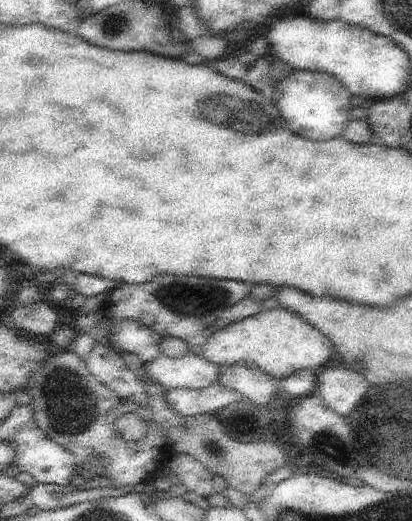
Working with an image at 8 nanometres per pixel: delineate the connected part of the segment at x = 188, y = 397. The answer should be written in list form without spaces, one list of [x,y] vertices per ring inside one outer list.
[[[214,382],[205,389],[177,387],[167,393],[167,400],[175,408],[175,412],[181,416],[214,413],[230,404],[244,401],[239,392],[229,391],[218,382]]]

